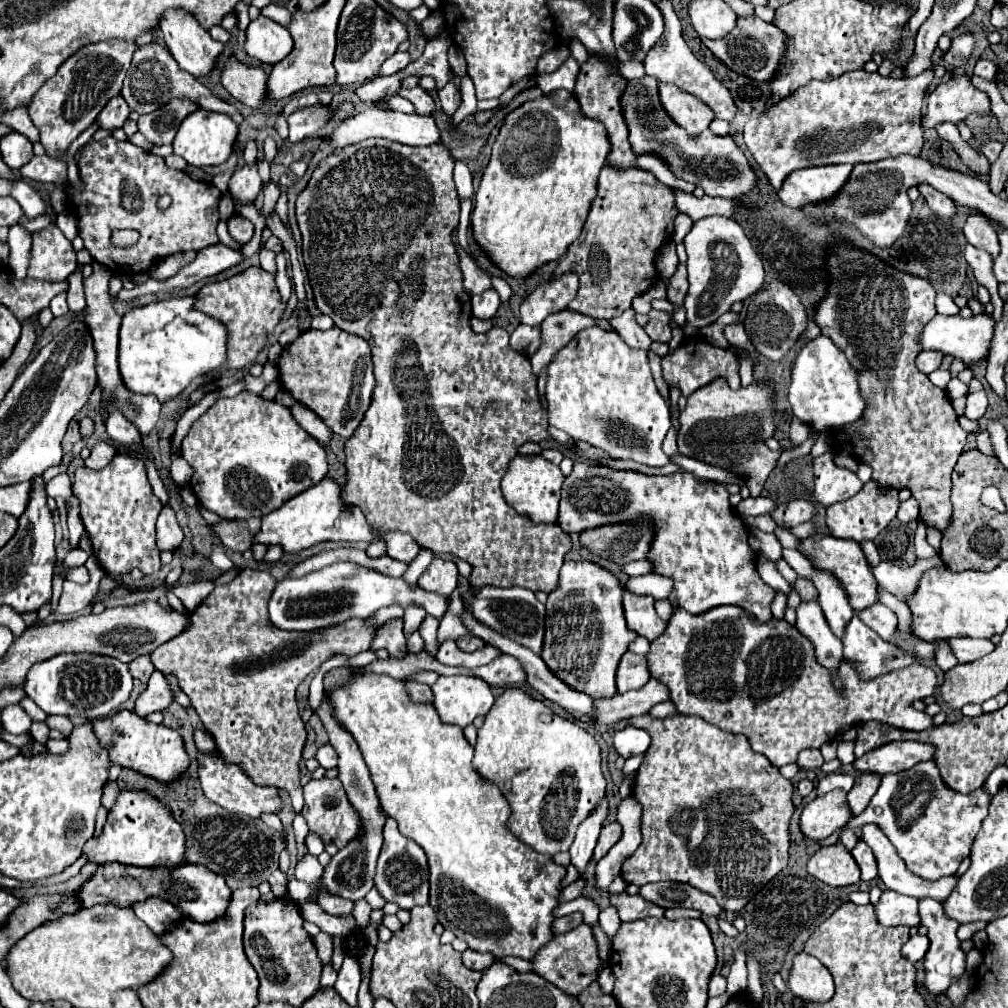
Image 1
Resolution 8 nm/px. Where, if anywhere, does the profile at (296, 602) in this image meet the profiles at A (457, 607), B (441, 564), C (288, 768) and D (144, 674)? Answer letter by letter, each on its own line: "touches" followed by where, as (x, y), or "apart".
A: touches (446, 608)
B: touches (432, 590)
C: touches (303, 630)
D: apart

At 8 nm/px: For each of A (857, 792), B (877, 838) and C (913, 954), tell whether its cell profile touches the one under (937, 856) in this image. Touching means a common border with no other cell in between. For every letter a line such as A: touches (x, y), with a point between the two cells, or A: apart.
A: touches (872, 796)
B: touches (901, 858)
C: apart

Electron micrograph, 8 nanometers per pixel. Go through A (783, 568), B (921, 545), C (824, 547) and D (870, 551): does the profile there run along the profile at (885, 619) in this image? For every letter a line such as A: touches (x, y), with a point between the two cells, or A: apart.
A: apart
B: apart
C: touches (868, 606)
D: apart

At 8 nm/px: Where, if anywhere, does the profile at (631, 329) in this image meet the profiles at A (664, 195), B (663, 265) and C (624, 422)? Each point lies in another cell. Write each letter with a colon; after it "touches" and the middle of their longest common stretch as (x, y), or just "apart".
A: touches (620, 314)
B: apart
C: touches (628, 343)

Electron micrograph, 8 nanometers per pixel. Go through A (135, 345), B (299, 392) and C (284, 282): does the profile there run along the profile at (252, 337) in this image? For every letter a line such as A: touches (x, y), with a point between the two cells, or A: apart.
A: touches (217, 320)
B: apart
C: touches (277, 289)

